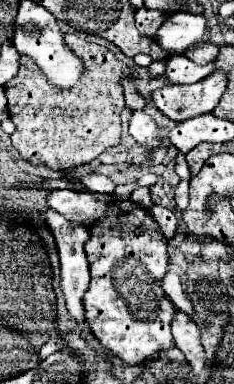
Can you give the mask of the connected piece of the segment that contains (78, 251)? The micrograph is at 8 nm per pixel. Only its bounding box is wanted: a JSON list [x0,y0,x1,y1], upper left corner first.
[43,209,91,327]

